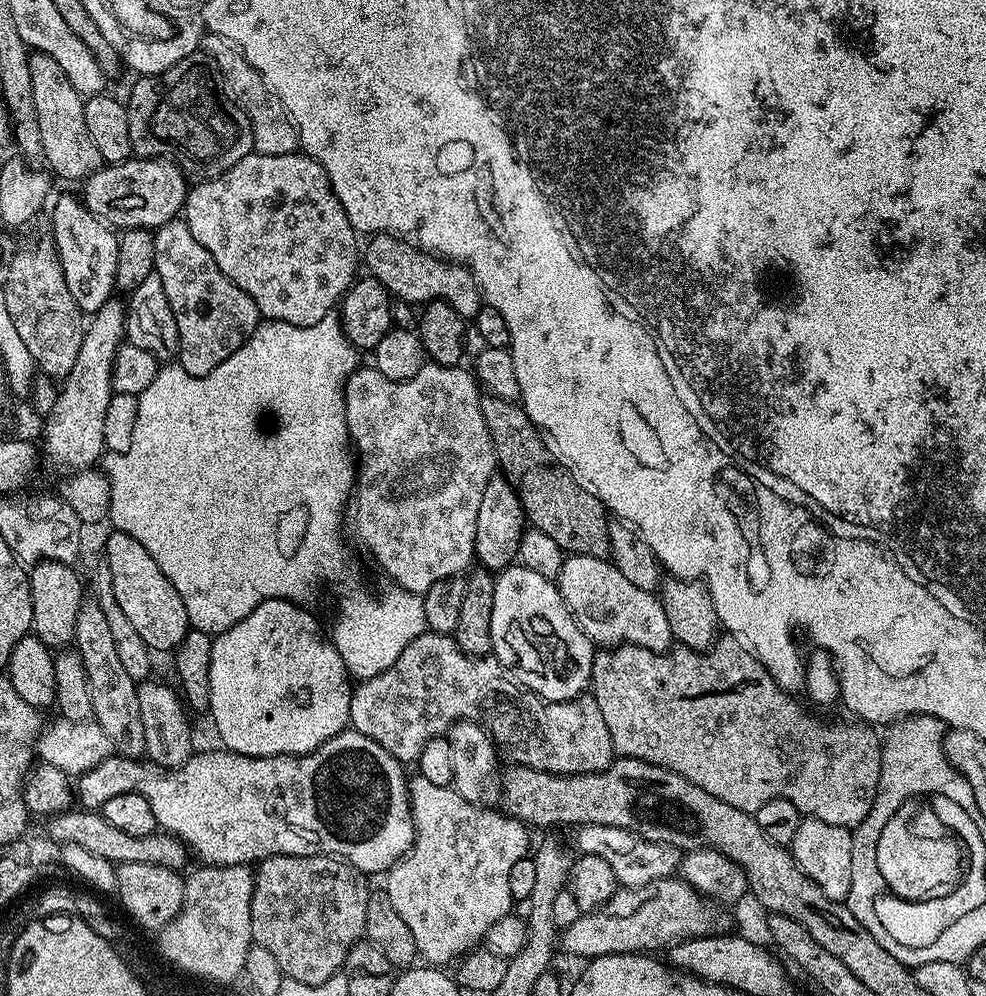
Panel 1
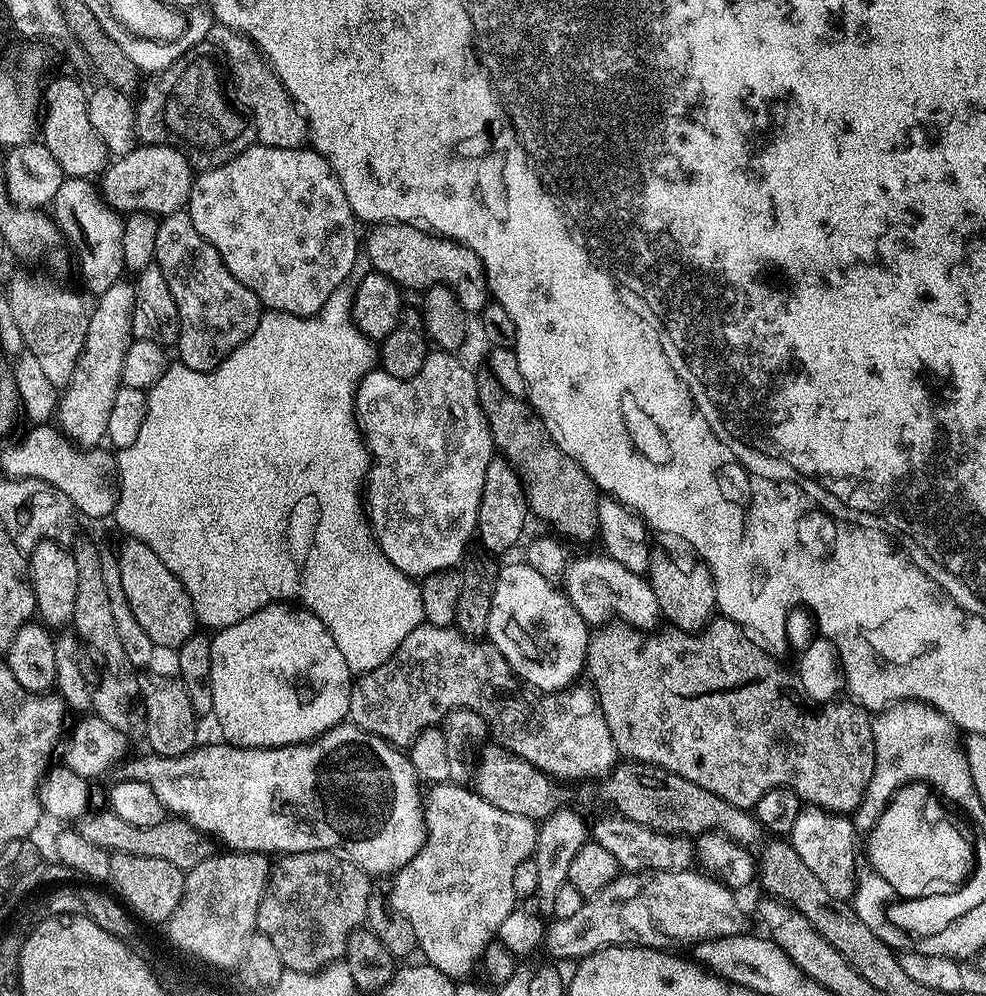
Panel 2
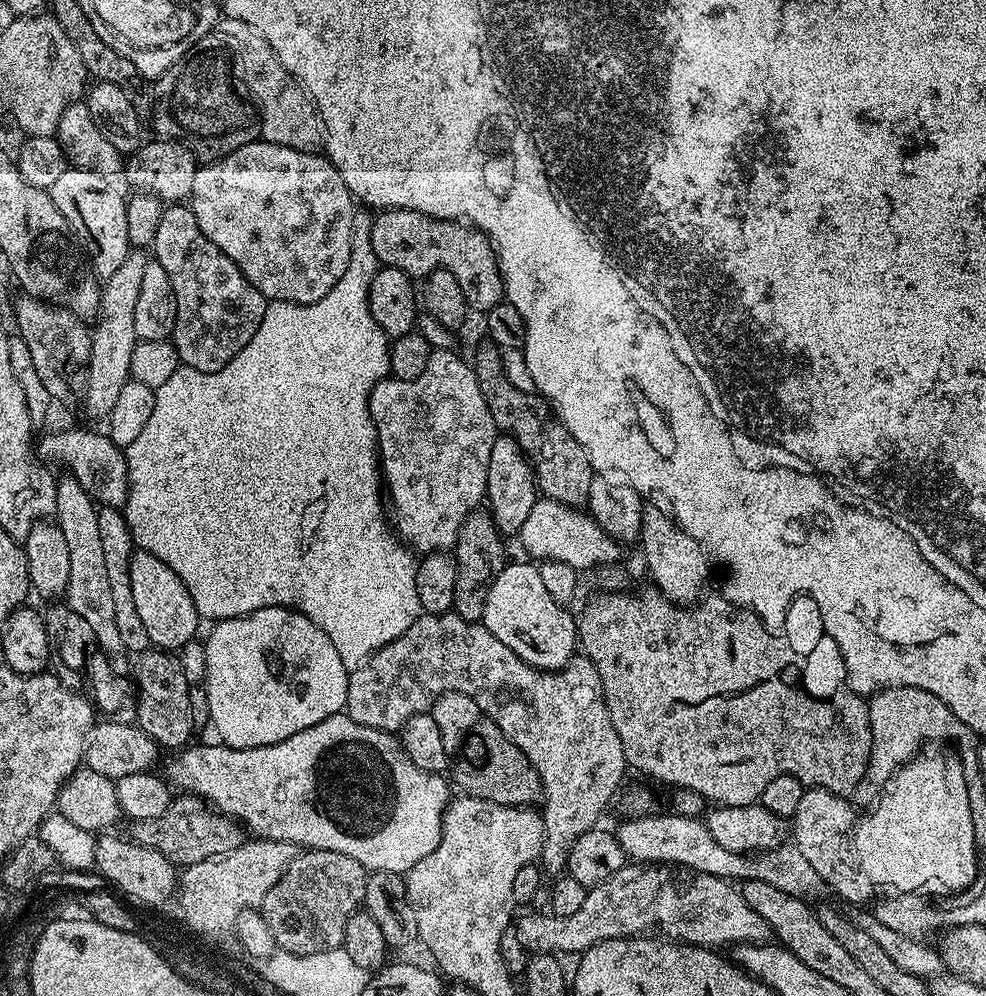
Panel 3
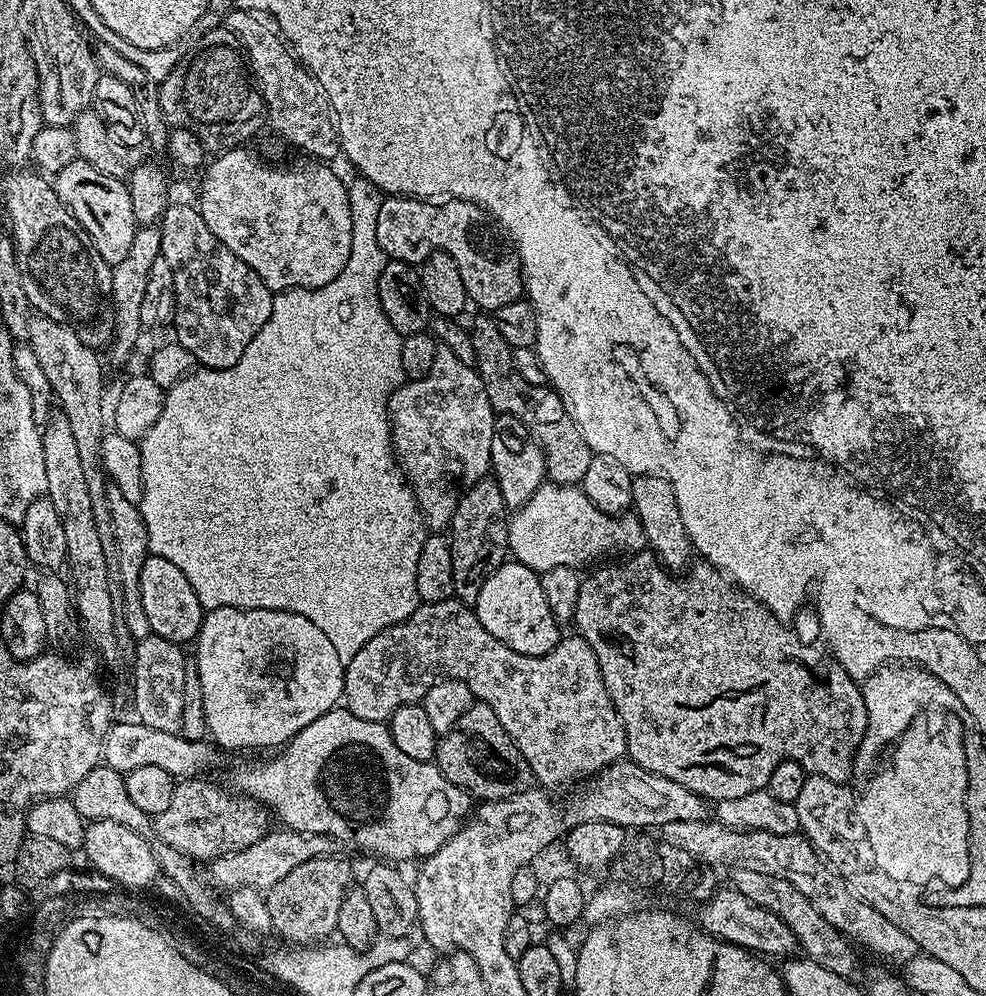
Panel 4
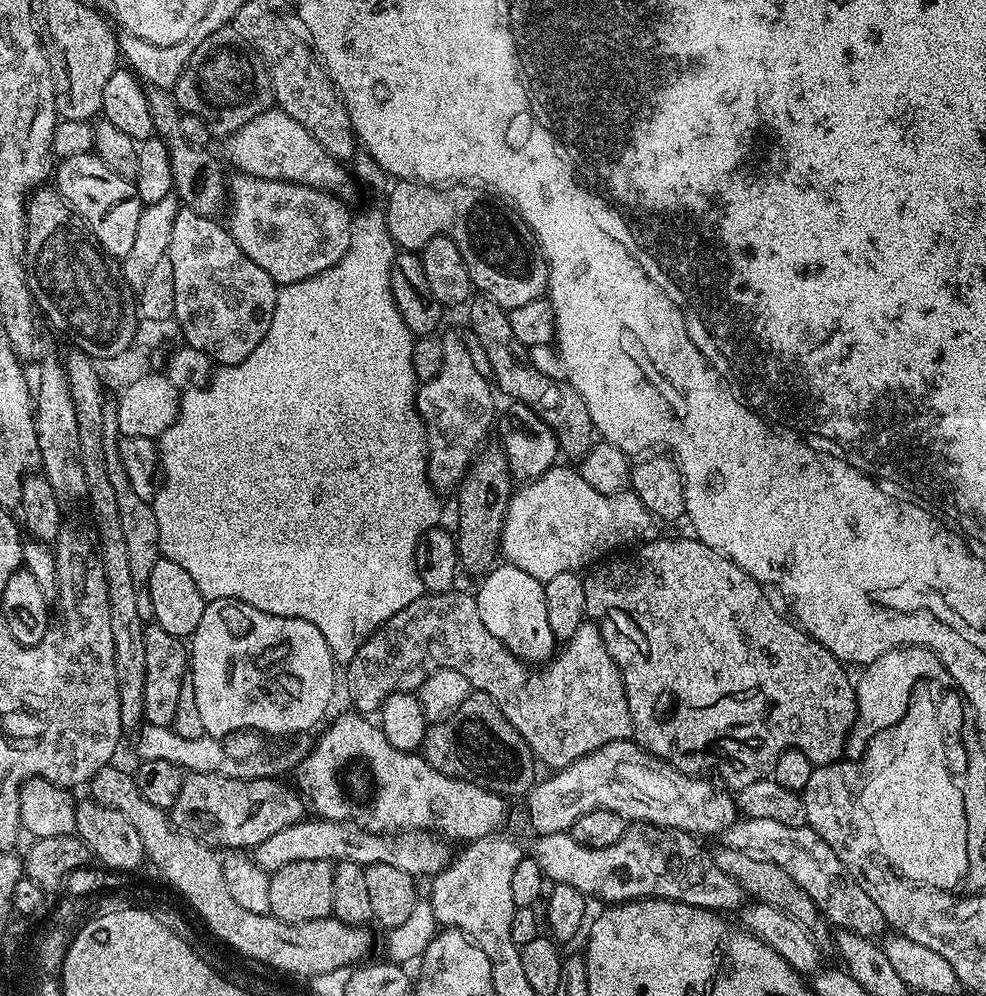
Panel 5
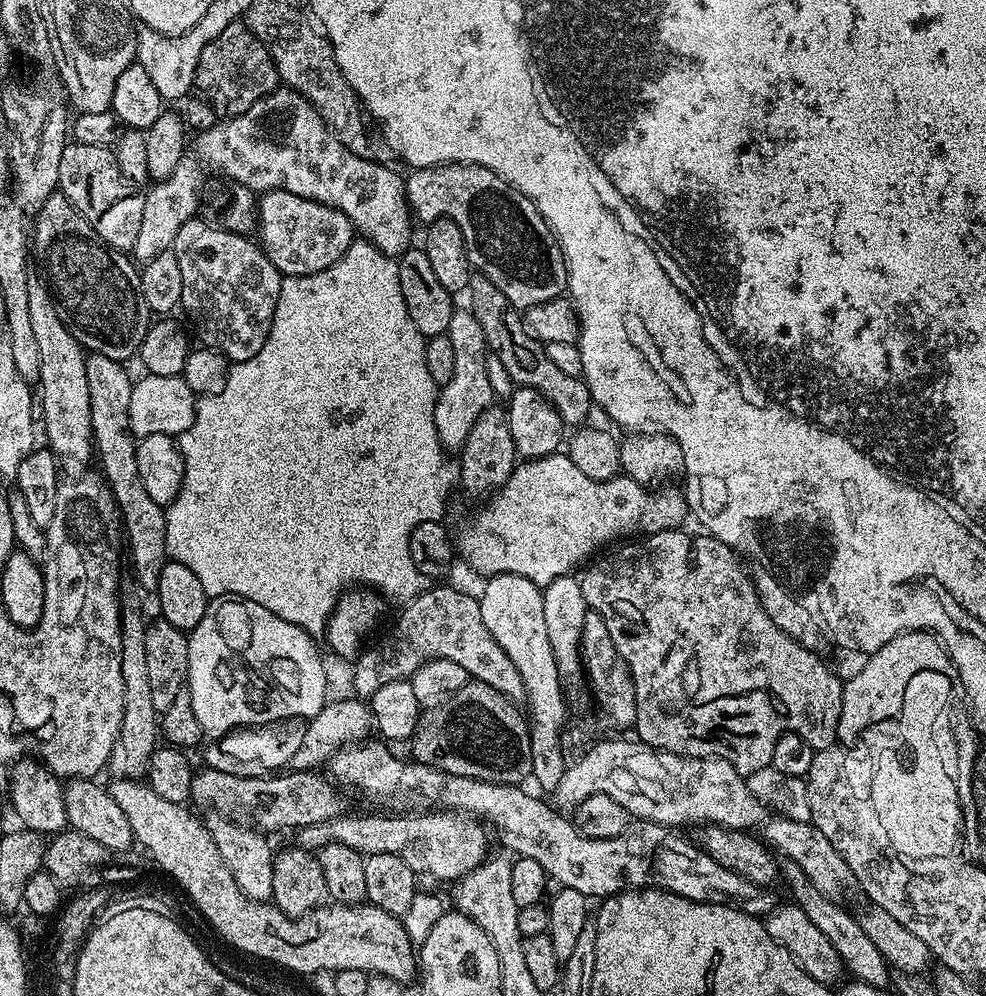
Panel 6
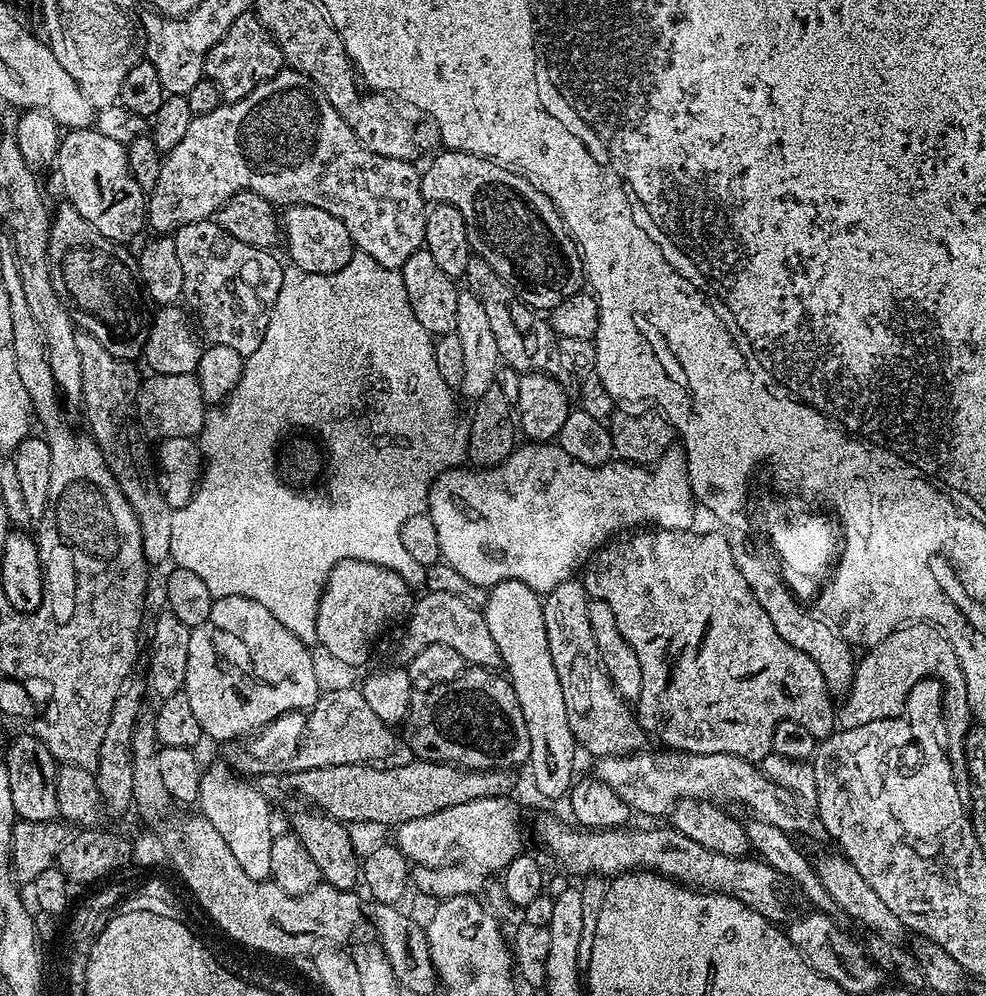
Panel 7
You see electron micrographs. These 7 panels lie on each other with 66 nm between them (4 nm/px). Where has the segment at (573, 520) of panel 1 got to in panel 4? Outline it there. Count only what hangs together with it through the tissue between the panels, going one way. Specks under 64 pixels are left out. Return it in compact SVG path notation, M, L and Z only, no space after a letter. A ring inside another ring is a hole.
M480 314L472 326L470 325L470 333L476 351L474 367L482 378L484 389L490 398L492 411L497 414L517 416L519 420L523 420L533 430L544 428L538 432L538 439L543 445L544 455L548 458L547 479L553 484L579 485L583 476L590 469L594 457L590 446L586 446L582 434L575 430L569 431L569 436L560 432L559 426L552 424L552 412L548 409L547 402L544 401L543 390L535 388L532 385L535 383L531 379L520 378L524 380L515 380L512 377L512 372L517 371L514 350L506 342L506 338L502 338L502 333L498 330L495 319L491 315Z

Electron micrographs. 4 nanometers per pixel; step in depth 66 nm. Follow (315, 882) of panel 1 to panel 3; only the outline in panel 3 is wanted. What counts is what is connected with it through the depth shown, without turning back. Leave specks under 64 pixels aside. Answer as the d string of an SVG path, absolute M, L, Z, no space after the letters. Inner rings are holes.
M321 848L301 851L286 866L278 882L274 882L274 886L270 886L270 890L264 895L262 911L266 926L270 926L276 936L277 949L305 956L341 947L344 943L346 922L363 905L368 877L369 873L365 868L347 854Z

